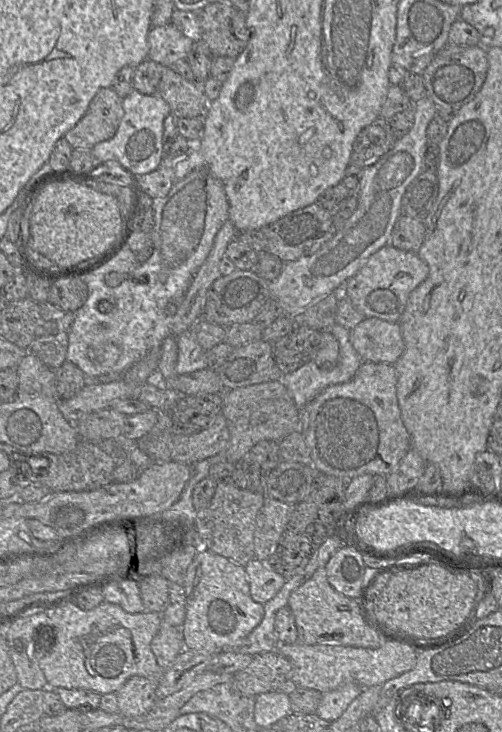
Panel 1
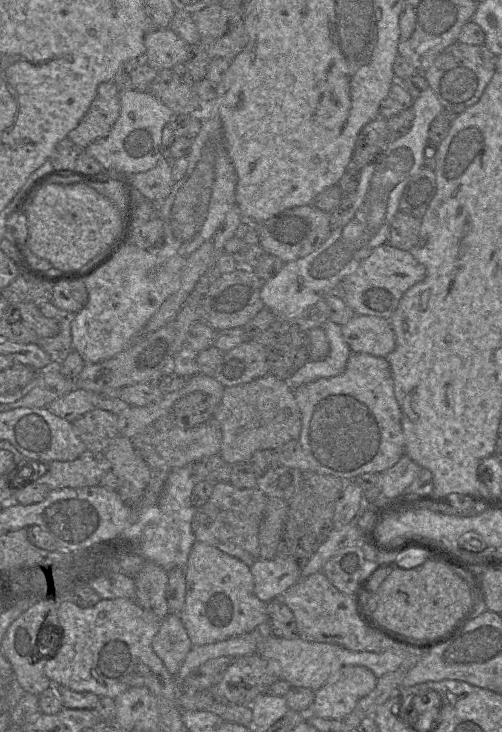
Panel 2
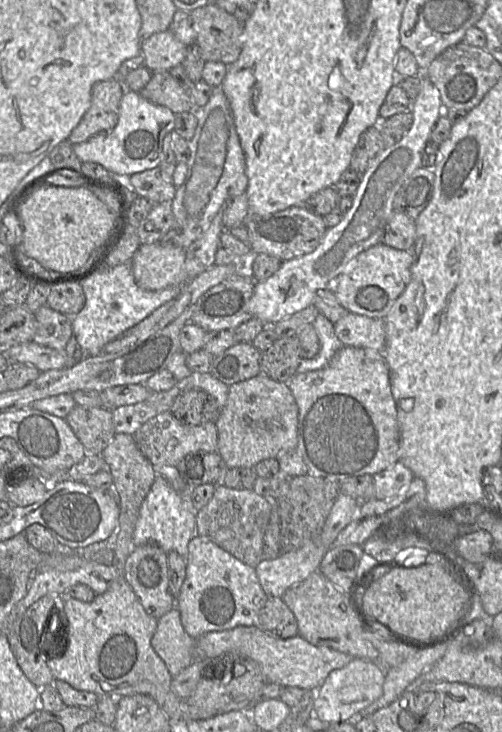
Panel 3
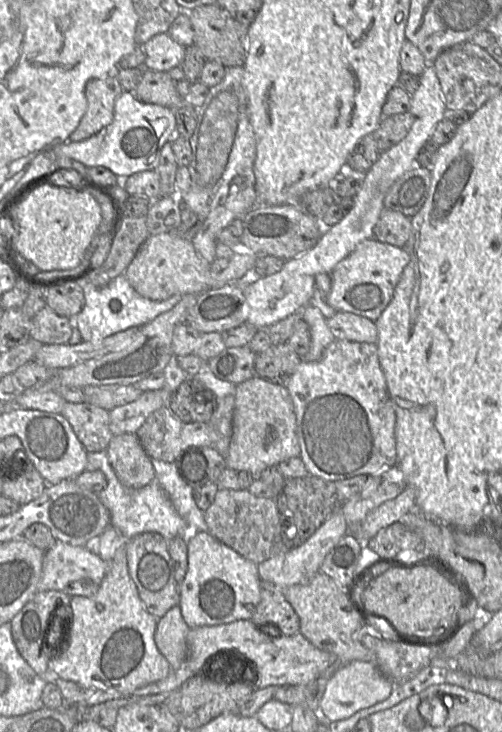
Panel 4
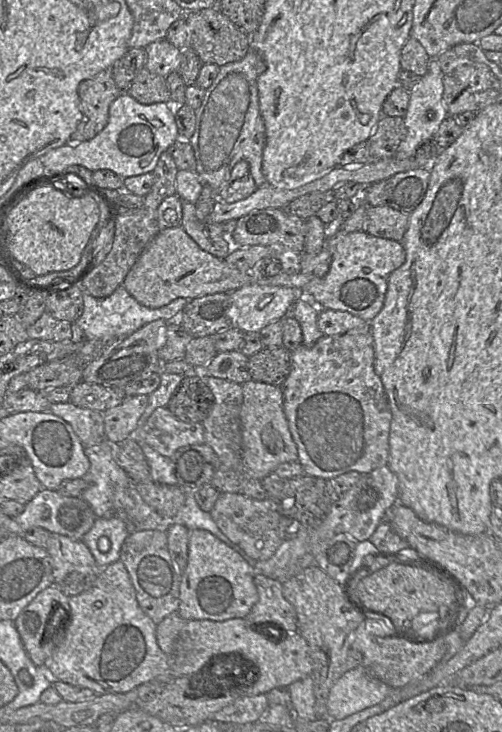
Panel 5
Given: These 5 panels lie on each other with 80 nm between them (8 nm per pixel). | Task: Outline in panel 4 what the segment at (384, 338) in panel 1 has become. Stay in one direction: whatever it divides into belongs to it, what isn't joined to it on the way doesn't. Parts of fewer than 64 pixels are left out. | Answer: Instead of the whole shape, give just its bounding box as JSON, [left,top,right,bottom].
[327,312,378,344]

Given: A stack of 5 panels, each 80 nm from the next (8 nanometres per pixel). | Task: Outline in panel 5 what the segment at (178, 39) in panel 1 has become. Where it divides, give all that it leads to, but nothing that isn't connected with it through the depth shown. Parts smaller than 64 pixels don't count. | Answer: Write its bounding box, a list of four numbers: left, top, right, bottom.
[145,39,182,77]

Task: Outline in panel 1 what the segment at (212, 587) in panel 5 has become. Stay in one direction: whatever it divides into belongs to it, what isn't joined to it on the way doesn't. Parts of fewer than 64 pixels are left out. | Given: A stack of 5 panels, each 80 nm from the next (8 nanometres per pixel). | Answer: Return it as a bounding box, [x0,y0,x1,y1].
[181,549,264,654]

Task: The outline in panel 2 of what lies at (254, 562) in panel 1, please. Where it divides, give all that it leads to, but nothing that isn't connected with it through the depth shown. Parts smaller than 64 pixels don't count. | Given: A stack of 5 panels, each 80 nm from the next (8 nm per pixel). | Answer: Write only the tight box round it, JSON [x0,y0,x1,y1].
[251,558,301,603]

